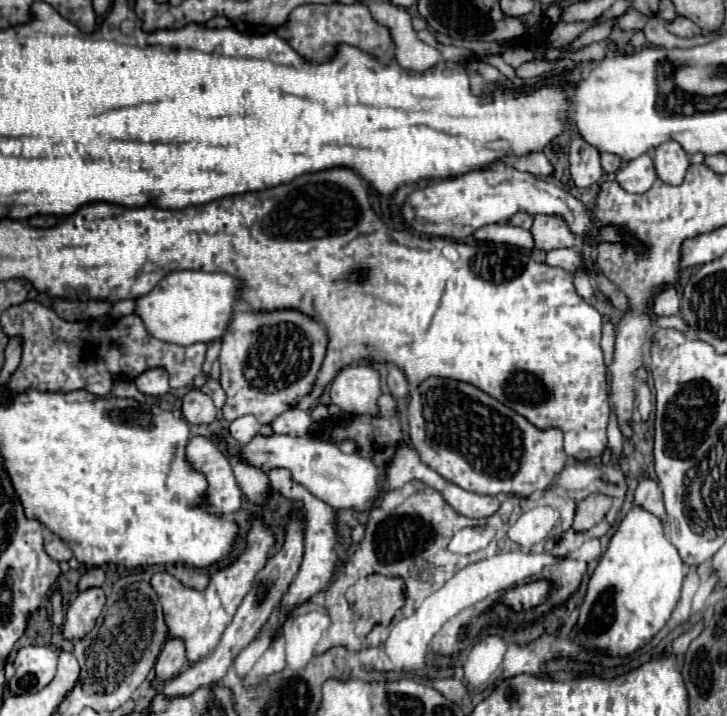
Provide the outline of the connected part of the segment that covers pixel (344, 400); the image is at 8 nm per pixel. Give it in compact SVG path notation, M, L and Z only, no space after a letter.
M347 366L343 368L331 384L331 402L339 406L347 414L377 414L377 398L381 394L381 378L379 372L371 366Z

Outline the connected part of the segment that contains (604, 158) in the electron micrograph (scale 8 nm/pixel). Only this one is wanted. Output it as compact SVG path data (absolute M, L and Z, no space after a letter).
M601 154L601 166L607 174L613 174L621 168L621 160L619 156L611 156L611 154Z

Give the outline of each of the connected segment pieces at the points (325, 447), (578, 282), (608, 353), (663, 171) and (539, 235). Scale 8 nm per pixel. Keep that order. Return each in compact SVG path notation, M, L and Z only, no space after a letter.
M257 434L251 442L239 448L241 458L263 472L271 472L275 468L285 468L291 472L291 480L305 486L313 496L321 498L333 508L355 508L367 510L373 500L381 496L377 488L377 478L381 474L375 464L359 454L343 454L335 444L323 444L323 440L315 440L313 436L283 436Z
M575 276L573 282L575 282L575 288L577 288L577 294L583 300L591 300L593 298L595 290L593 290L593 280L589 276Z
M609 318L603 320L603 342L601 342L601 348L603 348L603 354L605 354L605 366L609 368L613 364L613 344L615 344L615 330L613 330L613 324L609 322Z
M667 142L667 144L661 144L659 148L655 148L653 162L655 162L659 180L663 180L671 186L679 186L689 168L689 158L677 142Z
M537 216L531 234L535 240L535 250L551 252L557 248L573 248L577 244L575 236L567 232L567 224L559 220L557 216Z

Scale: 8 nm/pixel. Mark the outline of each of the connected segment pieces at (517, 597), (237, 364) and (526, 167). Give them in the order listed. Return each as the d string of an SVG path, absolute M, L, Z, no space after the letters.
M539 580L539 584L525 584L523 588L513 588L511 592L507 592L507 596L503 596L503 602L513 606L515 610L531 608L541 604L549 590L551 584L543 584L543 580Z
M235 310L227 332L221 338L221 378L219 384L227 394L223 406L225 420L253 414L261 424L269 424L275 416L311 392L327 350L327 334L323 324L295 310L277 310L267 314Z
M533 152L531 156L523 156L523 160L515 160L515 156L509 156L507 160L501 160L501 164L519 168L533 176L553 176L553 172L555 172L553 164L549 162L549 158L543 152Z

